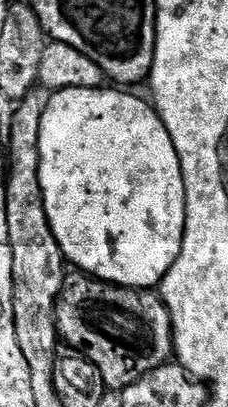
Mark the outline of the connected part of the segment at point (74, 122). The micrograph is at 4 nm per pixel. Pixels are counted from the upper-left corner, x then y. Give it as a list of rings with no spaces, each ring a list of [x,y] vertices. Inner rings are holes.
[[[66,88],[44,102],[40,149],[40,183],[46,216],[65,259],[93,278],[135,290],[159,287],[178,260],[186,228],[186,184],[182,164],[155,106],[124,88]]]

